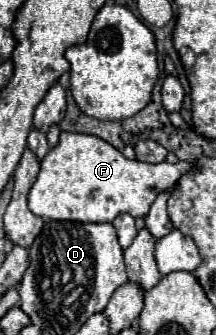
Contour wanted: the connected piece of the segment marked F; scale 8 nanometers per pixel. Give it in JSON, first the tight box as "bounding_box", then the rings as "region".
{"bounding_box":[28,131,192,223],"region":[[[62,131],[60,143],[52,147],[40,163],[40,175],[30,189],[28,207],[42,219],[78,223],[112,223],[118,213],[130,213],[138,219],[148,215],[158,193],[170,191],[190,169],[192,165],[188,161],[152,165],[126,159],[116,147],[96,135]]]}

